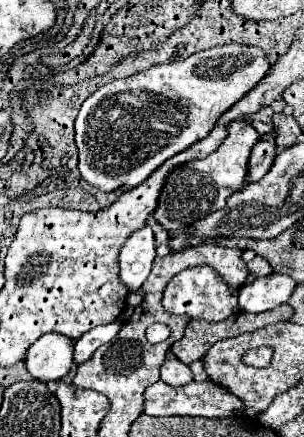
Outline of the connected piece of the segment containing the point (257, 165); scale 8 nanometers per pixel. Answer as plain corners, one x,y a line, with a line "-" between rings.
270,134
266,140
260,140
250,156
250,178
248,182
258,182
266,170
270,170
274,158
276,158
276,142
274,142
274,134

